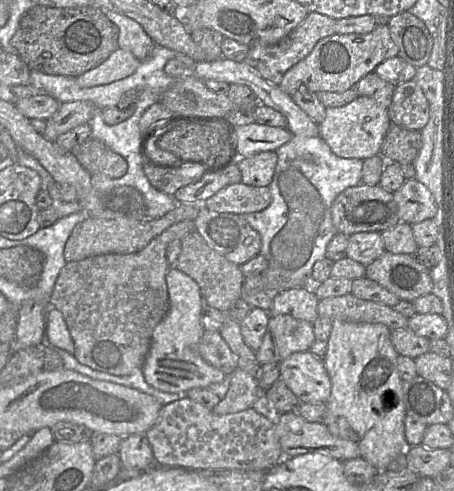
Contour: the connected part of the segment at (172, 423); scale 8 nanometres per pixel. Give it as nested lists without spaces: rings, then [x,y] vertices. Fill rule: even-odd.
[[[184,396],[162,406],[156,422],[146,431],[146,435],[154,462],[160,466],[190,470],[268,471],[284,458],[275,420],[258,413],[252,407],[236,413],[217,415]]]

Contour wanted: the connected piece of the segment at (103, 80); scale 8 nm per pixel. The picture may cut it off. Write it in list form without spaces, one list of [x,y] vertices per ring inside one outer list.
[[[118,48],[103,63],[76,78],[83,88],[105,85],[132,75],[140,65],[132,53]]]

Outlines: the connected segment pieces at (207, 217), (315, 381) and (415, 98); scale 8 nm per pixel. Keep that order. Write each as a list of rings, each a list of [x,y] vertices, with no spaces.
[[[199,207],[195,228],[211,248],[239,266],[260,254],[261,236],[243,215]]]
[[[309,350],[295,352],[279,363],[280,377],[301,403],[326,403],[331,380],[324,361]]]
[[[410,80],[395,87],[388,115],[391,123],[400,127],[418,131],[424,128],[429,119],[429,104],[415,81]]]

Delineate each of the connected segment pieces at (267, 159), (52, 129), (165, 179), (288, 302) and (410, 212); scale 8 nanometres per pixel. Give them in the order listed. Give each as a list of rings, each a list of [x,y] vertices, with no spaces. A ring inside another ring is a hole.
[[[264,151],[248,157],[239,157],[236,162],[241,171],[241,182],[255,187],[269,186],[277,161],[276,151]]]
[[[71,101],[60,103],[57,111],[47,119],[46,129],[42,134],[46,140],[56,139],[84,123],[90,123],[98,108],[87,101]]]
[[[191,161],[180,167],[168,168],[144,162],[143,170],[152,186],[170,196],[179,188],[198,182],[205,174],[205,167],[202,164]]]
[[[312,283],[302,287],[284,289],[273,294],[270,315],[288,314],[299,320],[314,323],[318,315],[318,303]]]
[[[408,179],[395,192],[400,222],[410,225],[432,219],[437,213],[437,205],[432,193],[421,182]]]

